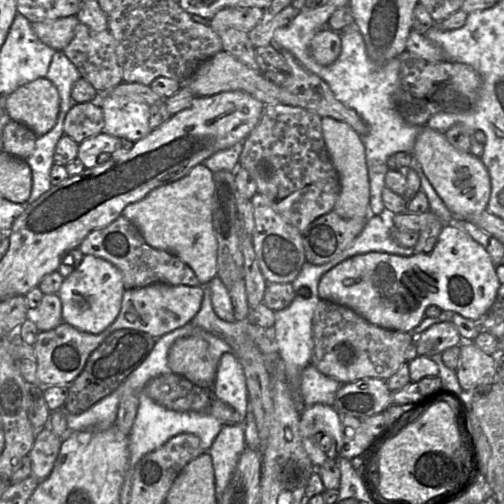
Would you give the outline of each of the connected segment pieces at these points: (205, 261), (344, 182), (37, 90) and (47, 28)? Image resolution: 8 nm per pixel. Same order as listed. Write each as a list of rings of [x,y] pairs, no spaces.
[[[201,163],[181,179],[160,186],[142,200],[127,205],[121,216],[136,226],[149,246],[178,257],[192,269],[200,286],[207,286],[217,276],[218,245],[212,220],[212,197],[213,173]]]
[[[330,117],[321,118],[323,138],[341,185],[333,211],[344,219],[368,218],[370,216],[370,186],[362,136],[345,122]]]
[[[38,78],[13,91],[6,100],[6,109],[12,121],[25,125],[40,137],[56,124],[59,93],[49,79]]]
[[[73,15],[33,22],[32,29],[44,44],[55,51],[63,51],[72,40],[75,28],[79,22],[76,15]]]

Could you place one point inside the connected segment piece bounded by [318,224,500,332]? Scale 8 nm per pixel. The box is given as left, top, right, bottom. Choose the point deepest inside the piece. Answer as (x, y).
(390, 291)

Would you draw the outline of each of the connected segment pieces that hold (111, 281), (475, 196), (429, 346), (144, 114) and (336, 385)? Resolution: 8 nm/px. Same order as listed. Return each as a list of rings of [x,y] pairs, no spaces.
[[[84,255],[79,266],[63,280],[58,295],[62,304],[62,320],[80,331],[99,334],[117,317],[124,293],[123,276],[110,262]]]
[[[422,127],[412,152],[415,164],[422,168],[438,196],[456,218],[477,215],[487,208],[491,194],[489,171],[480,157],[456,149],[445,134]]]
[[[446,321],[434,324],[417,335],[413,344],[416,346],[418,356],[431,357],[460,345],[460,341],[461,336],[455,325]]]
[[[109,93],[99,96],[97,101],[103,111],[106,134],[135,143],[151,132],[150,106],[145,102]]]
[[[311,363],[302,371],[300,396],[306,407],[318,403],[334,406],[336,393],[341,386],[341,383],[321,373]]]

